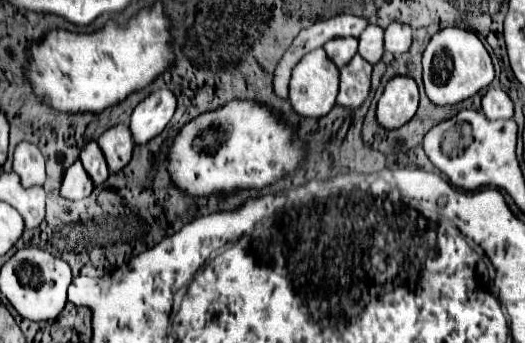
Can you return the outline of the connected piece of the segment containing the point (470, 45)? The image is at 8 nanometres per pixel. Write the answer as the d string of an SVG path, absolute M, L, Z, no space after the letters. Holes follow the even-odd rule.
M460 26L440 28L430 38L422 54L422 66L424 66L426 94L438 106L458 104L464 98L470 98L472 94L480 92L494 80L494 64L486 46L480 42L480 38L474 32ZM446 72L450 74L448 80L446 80Z

